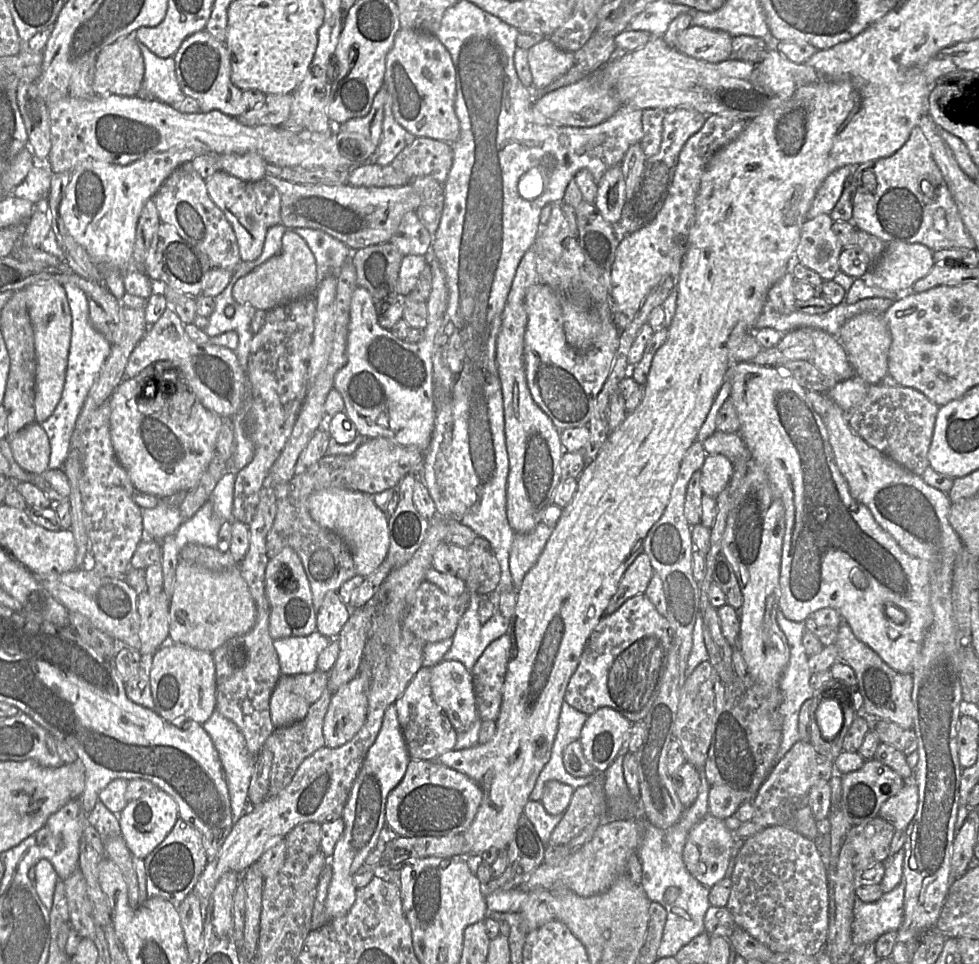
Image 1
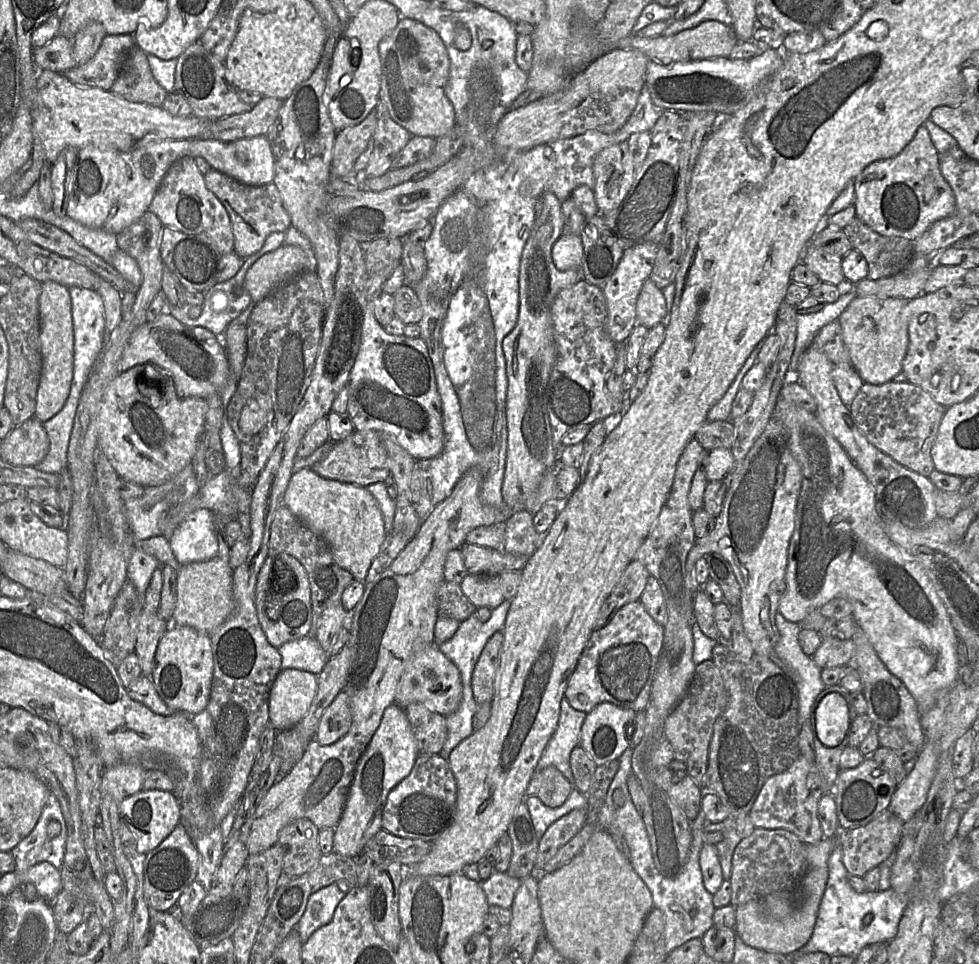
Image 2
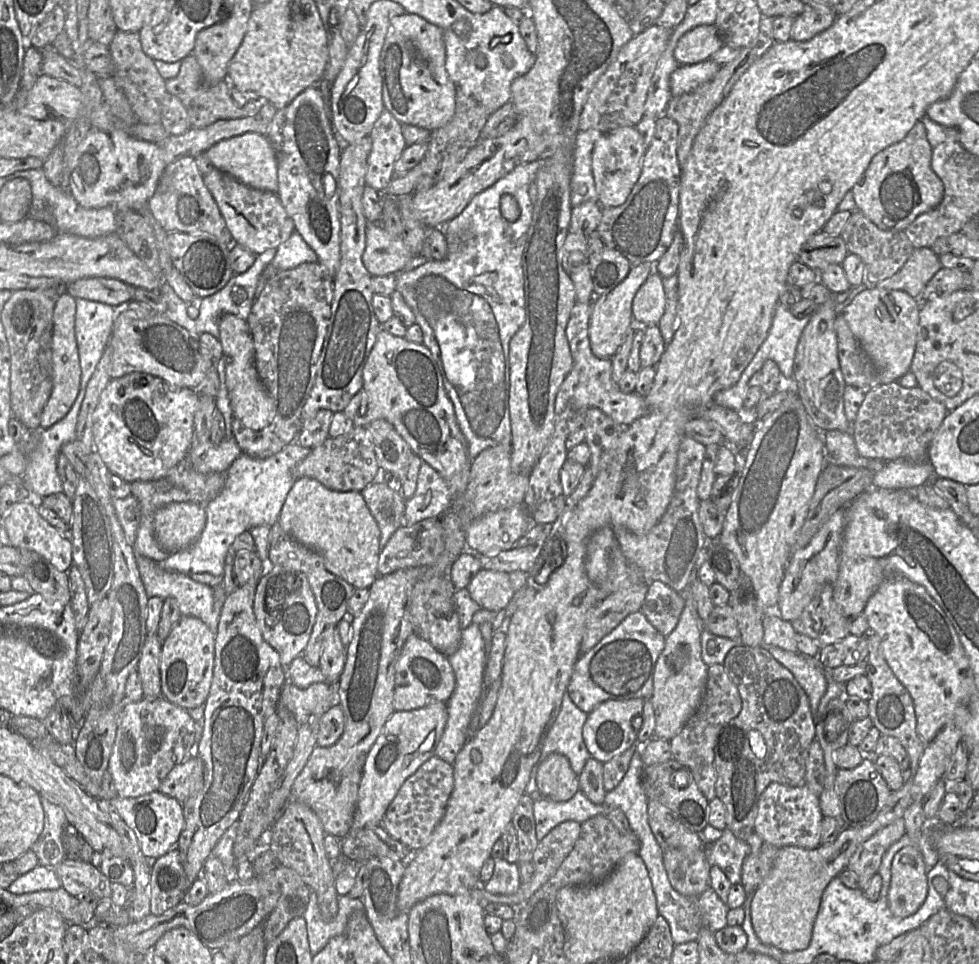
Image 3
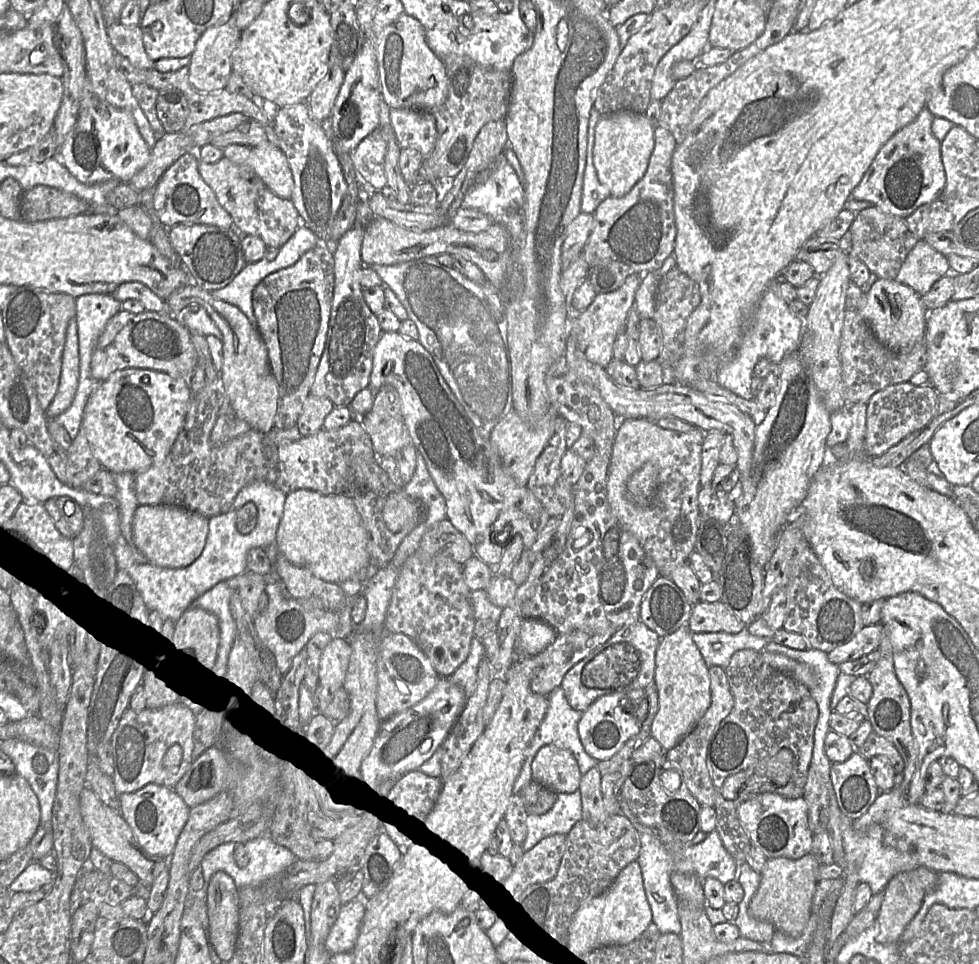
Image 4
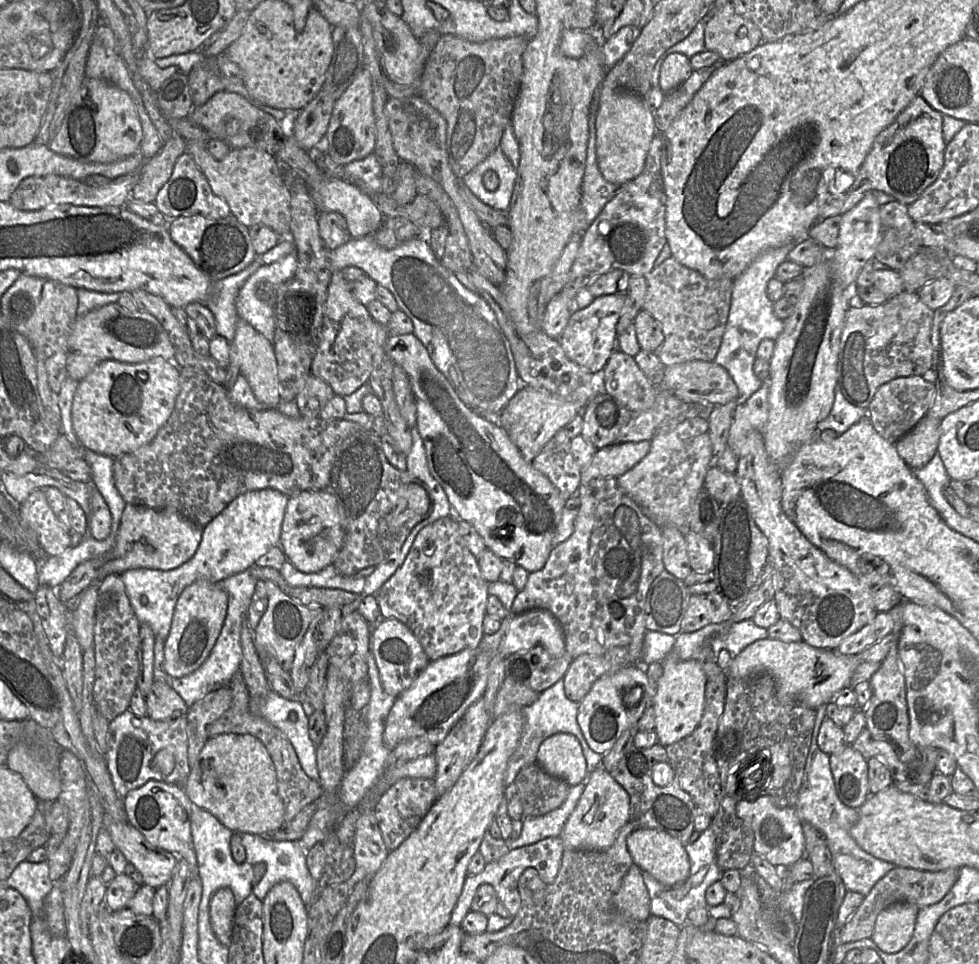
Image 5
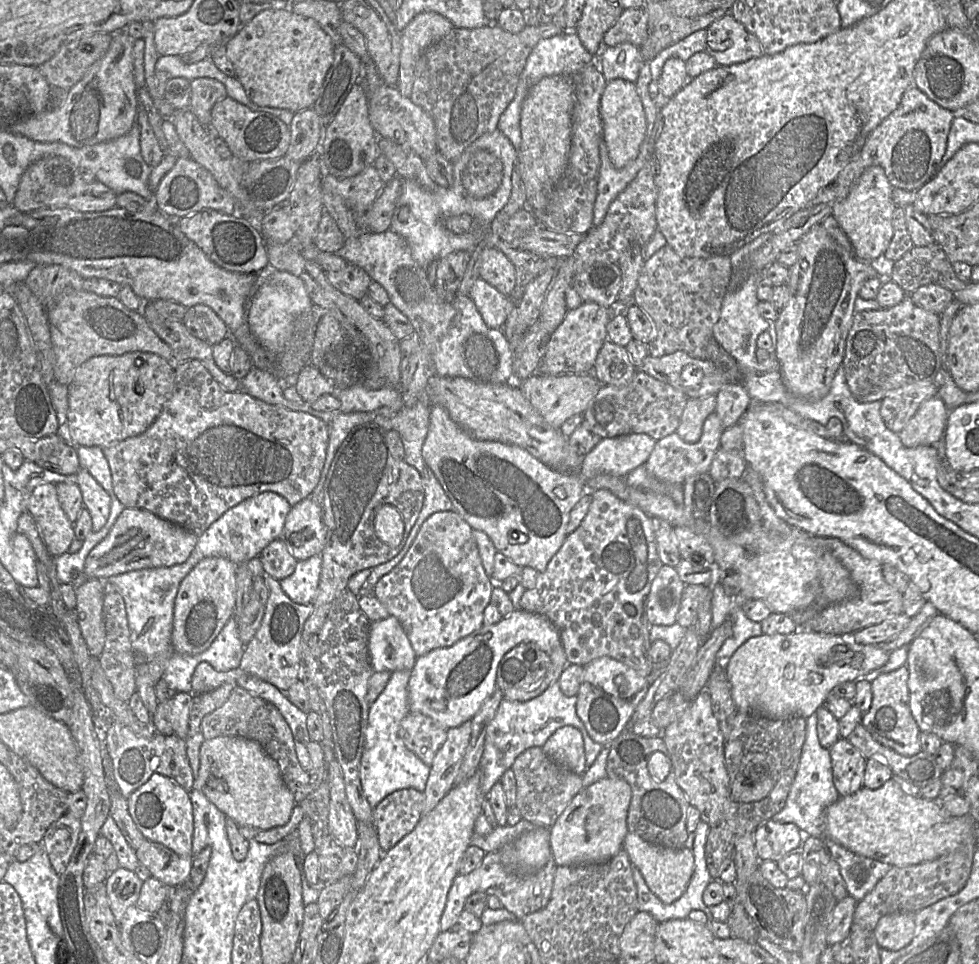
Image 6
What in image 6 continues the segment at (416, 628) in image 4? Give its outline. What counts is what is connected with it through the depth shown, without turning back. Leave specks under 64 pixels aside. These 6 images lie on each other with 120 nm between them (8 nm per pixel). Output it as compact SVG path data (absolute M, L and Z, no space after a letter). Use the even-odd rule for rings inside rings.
M445 511L424 522L403 560L374 586L374 595L399 620L418 658L433 649L452 646L480 629L493 585L482 565L472 527L457 512Z

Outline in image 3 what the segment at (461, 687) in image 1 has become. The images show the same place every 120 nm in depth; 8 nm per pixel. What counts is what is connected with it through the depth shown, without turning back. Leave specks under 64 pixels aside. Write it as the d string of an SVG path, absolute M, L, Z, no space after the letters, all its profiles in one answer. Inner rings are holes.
M416 634L405 641L395 662L392 707L394 711L408 711L425 707L435 702L447 702L455 687L455 676L448 656L436 650Z

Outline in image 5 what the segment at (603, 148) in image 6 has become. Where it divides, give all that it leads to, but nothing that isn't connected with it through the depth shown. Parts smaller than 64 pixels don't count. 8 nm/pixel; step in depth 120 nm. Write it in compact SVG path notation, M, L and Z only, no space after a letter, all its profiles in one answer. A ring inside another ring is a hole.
M599 90L595 92L589 113L589 140L586 154L585 174L582 181L581 207L588 222L592 222L600 214L611 195L619 185L607 181L599 167L596 154L596 116L599 108Z

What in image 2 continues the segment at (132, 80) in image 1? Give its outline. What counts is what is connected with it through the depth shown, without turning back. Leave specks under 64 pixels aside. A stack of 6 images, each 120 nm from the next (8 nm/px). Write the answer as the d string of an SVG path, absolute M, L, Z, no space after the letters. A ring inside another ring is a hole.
M131 34L106 35L97 53L86 63L76 65L64 73L70 81L79 86L111 90L125 57L135 46Z

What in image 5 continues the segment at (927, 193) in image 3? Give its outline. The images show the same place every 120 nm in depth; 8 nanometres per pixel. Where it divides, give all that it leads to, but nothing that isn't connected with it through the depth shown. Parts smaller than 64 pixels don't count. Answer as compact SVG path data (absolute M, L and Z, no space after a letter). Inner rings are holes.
M917 95L893 123L875 138L848 191L819 209L819 220L842 215L868 192L881 191L906 206L916 201L939 176L944 166L946 143L943 139L943 114Z

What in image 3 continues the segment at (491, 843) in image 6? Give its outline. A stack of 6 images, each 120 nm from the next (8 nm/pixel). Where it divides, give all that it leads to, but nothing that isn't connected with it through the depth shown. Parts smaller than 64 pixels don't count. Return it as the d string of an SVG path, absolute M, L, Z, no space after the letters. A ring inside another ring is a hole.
M578 790L571 799L561 802L534 797L533 814L536 838L541 841L562 822L575 821L581 824L589 818L604 814L604 806L594 804Z

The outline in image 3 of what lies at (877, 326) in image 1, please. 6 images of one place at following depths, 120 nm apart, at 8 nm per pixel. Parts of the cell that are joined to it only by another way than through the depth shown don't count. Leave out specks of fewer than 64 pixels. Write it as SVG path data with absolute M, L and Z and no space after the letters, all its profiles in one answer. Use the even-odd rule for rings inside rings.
M871 286L858 294L842 315L860 347L874 364L880 384L898 381L910 371L917 341L921 302L899 290Z

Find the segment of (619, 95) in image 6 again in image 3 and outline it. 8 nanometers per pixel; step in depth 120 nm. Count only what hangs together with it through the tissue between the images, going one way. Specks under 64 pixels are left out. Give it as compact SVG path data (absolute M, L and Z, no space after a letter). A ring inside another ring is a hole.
M635 126L620 127L601 134L595 141L591 167L597 202L602 208L617 207L625 202L641 174L642 160L647 147Z

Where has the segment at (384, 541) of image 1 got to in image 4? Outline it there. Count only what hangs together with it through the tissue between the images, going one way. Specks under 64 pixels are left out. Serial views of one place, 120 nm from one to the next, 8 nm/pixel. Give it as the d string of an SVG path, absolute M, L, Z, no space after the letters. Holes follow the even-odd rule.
M298 489L287 494L283 514L276 534L276 548L287 560L307 568L316 577L336 584L348 579L368 580L370 557L368 534L353 500L345 494L322 494L309 489Z

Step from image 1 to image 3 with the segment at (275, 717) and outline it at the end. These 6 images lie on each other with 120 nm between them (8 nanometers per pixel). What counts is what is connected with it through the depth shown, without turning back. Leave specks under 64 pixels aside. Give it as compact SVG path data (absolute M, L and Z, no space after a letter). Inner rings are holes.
M285 680L278 703L293 715L299 726L310 715L322 716L330 708L339 705L339 702L336 683L318 682L301 689Z

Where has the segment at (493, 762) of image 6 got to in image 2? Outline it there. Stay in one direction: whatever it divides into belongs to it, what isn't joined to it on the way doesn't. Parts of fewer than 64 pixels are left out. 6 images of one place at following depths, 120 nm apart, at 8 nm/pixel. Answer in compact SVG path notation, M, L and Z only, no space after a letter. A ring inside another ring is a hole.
M562 697L557 727L536 765L526 789L526 797L537 795L541 772L548 766L556 767L574 788L575 779L570 768L570 754L574 747L580 745L580 731L586 715L587 713L574 709L566 697Z

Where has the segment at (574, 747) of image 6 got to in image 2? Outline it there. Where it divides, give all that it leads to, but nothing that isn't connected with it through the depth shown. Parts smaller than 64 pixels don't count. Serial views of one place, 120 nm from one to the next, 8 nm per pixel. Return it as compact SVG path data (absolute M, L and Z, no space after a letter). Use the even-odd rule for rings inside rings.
M548 766L541 772L541 782L537 797L548 807L561 806L570 793L573 784L554 766Z

